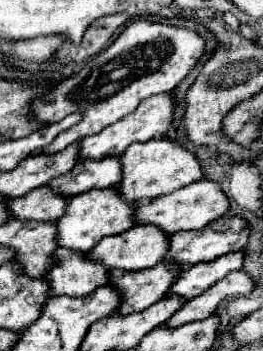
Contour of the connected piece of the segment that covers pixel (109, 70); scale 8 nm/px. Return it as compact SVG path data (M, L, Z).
M145 19L129 23L125 31L105 51L87 61L87 65L75 77L61 81L47 99L39 99L33 103L33 113L41 123L61 121L75 111L83 115L81 123L73 125L67 131L61 131L61 135L57 135L57 139L53 141L53 147L45 147L43 153L61 151L77 139L95 135L107 125L113 125L125 115L133 113L143 99L175 89L203 55L205 41L191 29L151 23Z

